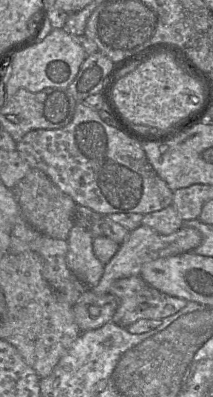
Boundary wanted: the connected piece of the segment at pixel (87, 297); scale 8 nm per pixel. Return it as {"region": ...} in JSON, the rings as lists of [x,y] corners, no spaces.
{"region":[[[86,289],[72,306],[74,319],[81,332],[102,327],[112,321],[119,298],[111,294],[97,295]]]}

